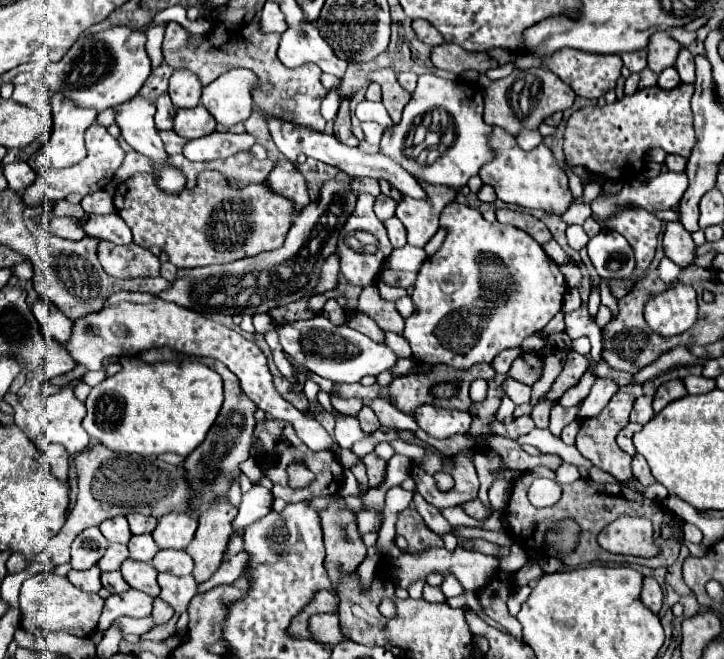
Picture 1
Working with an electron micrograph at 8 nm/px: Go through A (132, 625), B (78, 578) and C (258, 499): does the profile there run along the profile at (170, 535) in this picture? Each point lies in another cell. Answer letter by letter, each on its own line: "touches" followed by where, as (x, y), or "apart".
A: apart
B: apart
C: apart

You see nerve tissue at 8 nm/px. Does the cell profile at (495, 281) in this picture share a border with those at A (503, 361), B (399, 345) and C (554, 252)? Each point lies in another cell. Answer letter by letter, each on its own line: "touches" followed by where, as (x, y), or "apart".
A: touches (502, 351)
B: touches (408, 344)
C: touches (549, 256)

